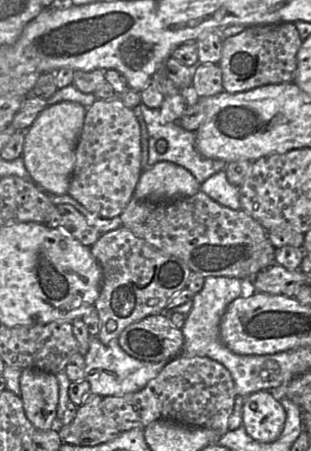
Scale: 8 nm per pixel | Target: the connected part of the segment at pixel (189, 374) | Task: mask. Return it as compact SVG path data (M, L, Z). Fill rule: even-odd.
M177 356L167 361L160 373L140 391L122 396L103 397L102 409L107 416L117 422L121 432L134 428L145 429L153 421L167 419L190 427L213 429L223 435L229 430L228 421L233 412L236 397L231 373L222 364L208 357Z

